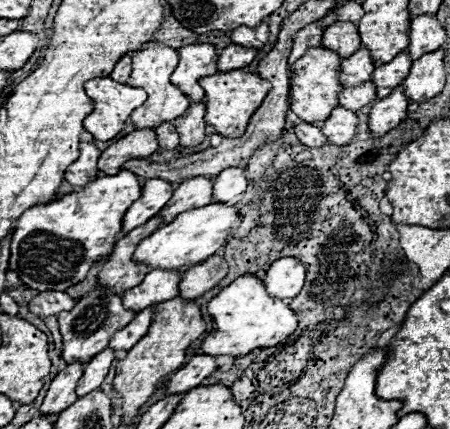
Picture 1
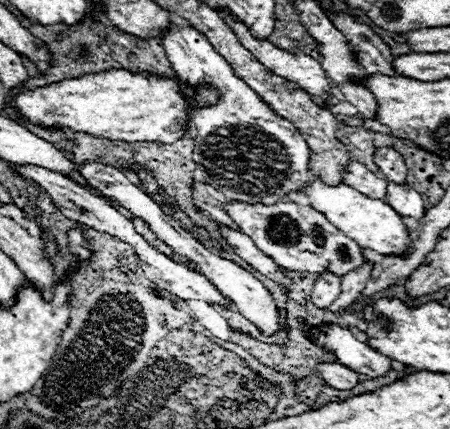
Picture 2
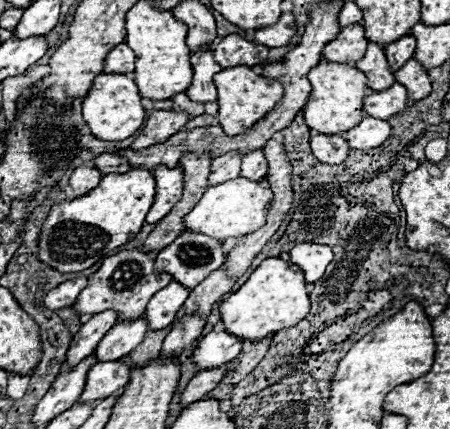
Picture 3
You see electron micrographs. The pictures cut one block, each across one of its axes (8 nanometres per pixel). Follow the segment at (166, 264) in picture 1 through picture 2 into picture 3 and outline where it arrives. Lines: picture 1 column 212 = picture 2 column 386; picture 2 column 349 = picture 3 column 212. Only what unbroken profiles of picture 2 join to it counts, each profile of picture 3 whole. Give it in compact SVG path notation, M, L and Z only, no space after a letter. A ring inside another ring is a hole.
M248 178L226 180L222 184L210 186L198 200L198 204L186 214L186 230L208 234L218 240L232 240L244 236L246 232L256 232L258 228L262 228L262 224L266 224L272 198L272 190L266 188L262 182L254 182Z

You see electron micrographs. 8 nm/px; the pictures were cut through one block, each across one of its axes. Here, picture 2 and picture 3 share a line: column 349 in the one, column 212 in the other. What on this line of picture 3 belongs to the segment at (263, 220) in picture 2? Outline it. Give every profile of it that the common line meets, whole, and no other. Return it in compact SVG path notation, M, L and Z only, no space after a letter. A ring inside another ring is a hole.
M182 232L170 246L158 252L156 270L168 272L186 288L196 288L224 262L222 240L198 232Z

